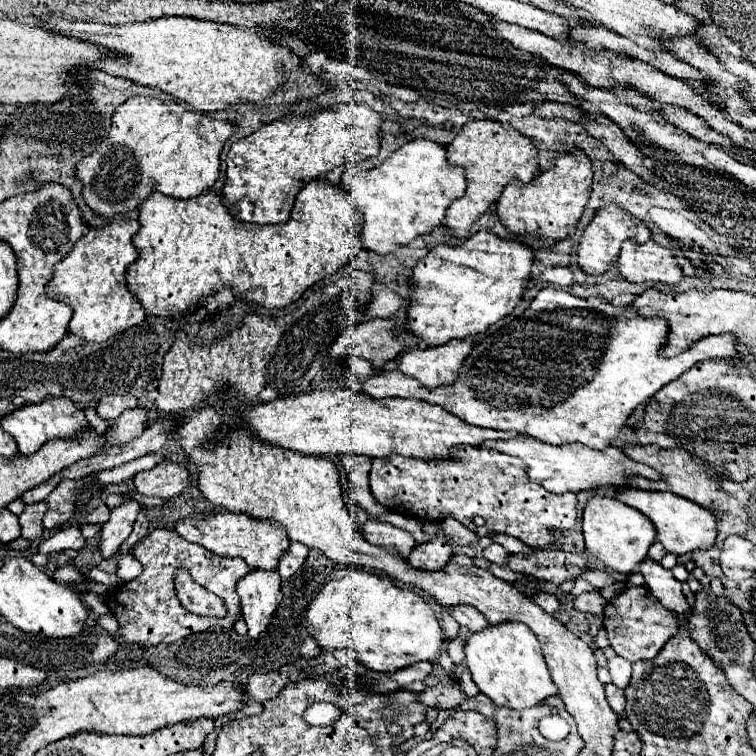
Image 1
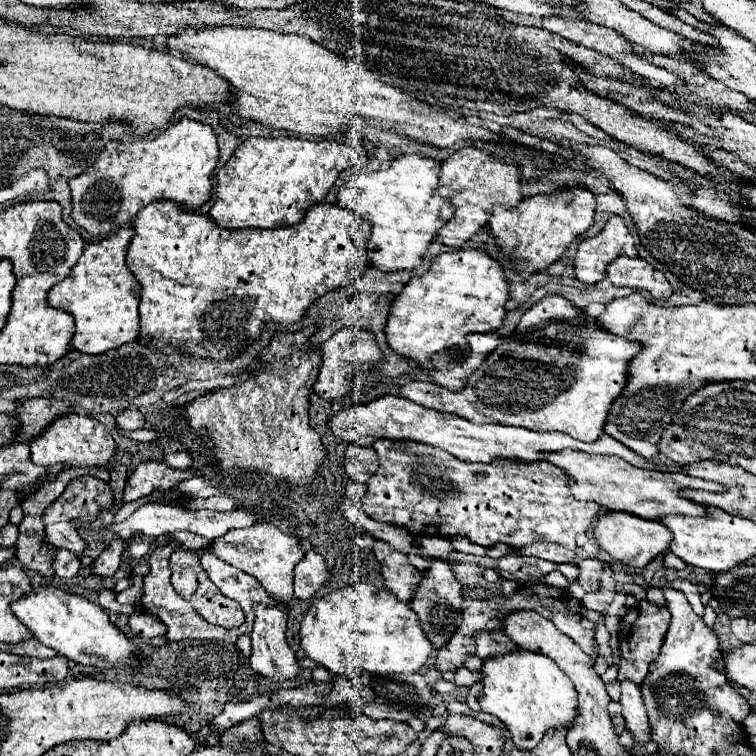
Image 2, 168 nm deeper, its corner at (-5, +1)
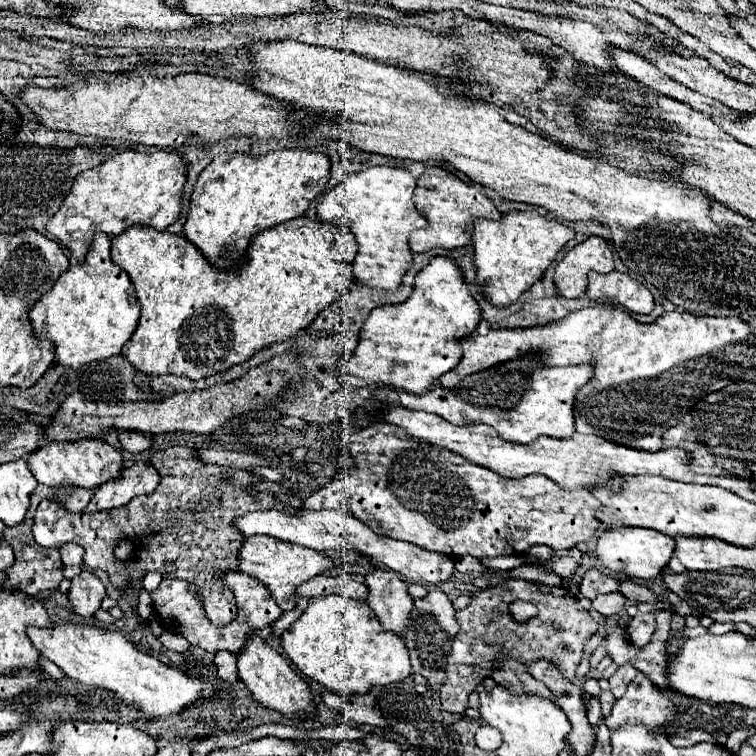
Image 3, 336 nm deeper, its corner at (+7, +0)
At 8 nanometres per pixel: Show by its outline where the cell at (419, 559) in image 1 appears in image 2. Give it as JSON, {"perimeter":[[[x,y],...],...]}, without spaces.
{"perimeter":[[[440,558],[430,560],[430,568],[422,574],[422,580],[416,586],[410,604],[414,612],[418,614],[426,634],[432,638],[434,648],[438,650],[440,646],[444,646],[448,636],[452,636],[452,630],[456,630],[456,626],[460,624],[460,616],[462,616],[460,614],[462,612],[462,586],[456,580],[452,564],[448,560],[440,560]]]}

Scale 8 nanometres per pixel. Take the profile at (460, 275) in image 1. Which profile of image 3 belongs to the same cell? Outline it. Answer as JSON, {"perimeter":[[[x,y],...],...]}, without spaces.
{"perimeter":[[[432,257],[416,275],[414,291],[404,303],[372,309],[362,325],[358,347],[340,363],[340,383],[346,389],[374,383],[420,395],[460,363],[460,341],[470,337],[478,323],[480,307],[470,297],[462,271],[452,259]]]}

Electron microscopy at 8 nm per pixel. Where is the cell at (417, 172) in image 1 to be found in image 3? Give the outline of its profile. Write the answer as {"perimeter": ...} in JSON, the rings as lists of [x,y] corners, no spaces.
{"perimeter":[[[370,167],[346,177],[330,189],[318,203],[318,219],[322,223],[346,225],[358,243],[354,259],[354,279],[376,291],[394,293],[404,273],[412,267],[412,253],[408,251],[408,237],[414,229],[426,227],[426,219],[418,215],[412,193],[416,177],[402,167]]]}

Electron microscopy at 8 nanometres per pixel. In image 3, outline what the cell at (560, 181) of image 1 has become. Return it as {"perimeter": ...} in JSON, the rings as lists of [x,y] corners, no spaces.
{"perimeter":[[[510,211],[498,221],[476,219],[474,223],[474,283],[482,287],[484,297],[496,307],[508,307],[520,299],[550,267],[558,251],[574,239],[574,231],[558,219],[542,217],[538,211]]]}

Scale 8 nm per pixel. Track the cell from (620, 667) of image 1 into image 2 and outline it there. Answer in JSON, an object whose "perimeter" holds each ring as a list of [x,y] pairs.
{"perimeter":[[[620,680],[620,690],[622,690],[620,704],[622,704],[622,714],[626,718],[626,728],[632,730],[634,740],[648,742],[650,740],[650,728],[648,728],[646,710],[642,704],[640,686],[632,680]]]}

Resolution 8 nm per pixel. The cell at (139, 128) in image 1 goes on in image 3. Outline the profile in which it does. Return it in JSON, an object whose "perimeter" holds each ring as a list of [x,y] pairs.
{"perimeter":[[[122,151],[74,179],[60,211],[46,223],[46,229],[58,243],[70,249],[72,259],[82,263],[96,231],[114,237],[132,225],[144,225],[156,231],[164,231],[172,225],[180,215],[180,195],[184,183],[186,165],[180,153]]]}

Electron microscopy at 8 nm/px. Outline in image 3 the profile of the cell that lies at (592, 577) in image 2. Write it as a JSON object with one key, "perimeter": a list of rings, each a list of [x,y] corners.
{"perimeter":[[[588,569],[584,573],[584,577],[582,577],[582,583],[580,583],[580,595],[592,601],[592,599],[596,599],[602,593],[620,591],[620,586],[620,581],[616,581],[616,579],[608,577],[608,575],[602,575],[596,569]]]}

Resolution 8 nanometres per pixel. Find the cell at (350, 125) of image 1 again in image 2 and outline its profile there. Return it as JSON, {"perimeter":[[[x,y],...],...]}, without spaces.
{"perimeter":[[[256,138],[244,140],[218,172],[216,204],[210,218],[224,228],[280,228],[298,224],[306,208],[324,200],[338,174],[350,166],[366,166],[368,152],[360,140],[350,144],[330,138]]]}

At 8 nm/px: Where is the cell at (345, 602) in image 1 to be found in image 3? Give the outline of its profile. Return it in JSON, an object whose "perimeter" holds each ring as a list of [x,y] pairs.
{"perimeter":[[[338,595],[314,597],[290,629],[282,633],[280,647],[306,677],[342,697],[364,695],[376,685],[404,681],[412,673],[404,641],[382,631],[366,603]]]}

